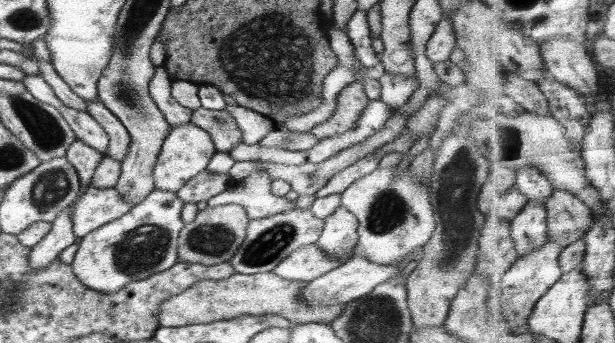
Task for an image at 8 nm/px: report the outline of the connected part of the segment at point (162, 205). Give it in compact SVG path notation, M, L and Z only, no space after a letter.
M154 189L148 196L133 206L120 218L107 222L96 230L92 230L82 237L77 243L78 248L71 263L72 271L80 279L84 286L96 292L112 294L122 290L126 284L134 280L140 280L172 268L179 263L177 258L177 246L180 231L185 225L180 219L180 211L184 202L178 198L176 192Z

